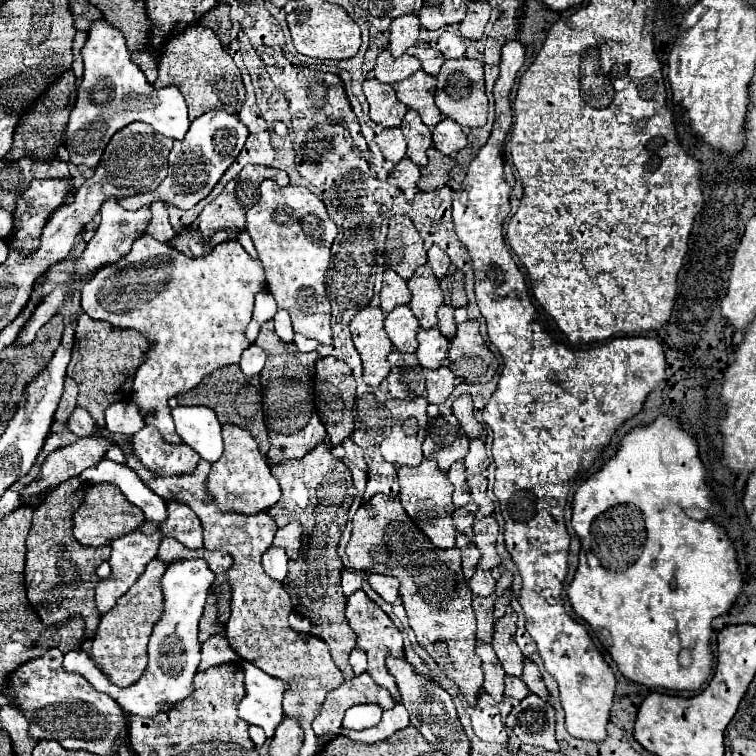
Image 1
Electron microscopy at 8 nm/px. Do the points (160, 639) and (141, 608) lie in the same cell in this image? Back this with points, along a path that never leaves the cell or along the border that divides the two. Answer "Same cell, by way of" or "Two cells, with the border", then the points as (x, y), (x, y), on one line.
Two cells, with the border (130, 685), (142, 677), (149, 661), (147, 648), (152, 629), (162, 614), (163, 595), (160, 581), (161, 576), (166, 572), (167, 566)

